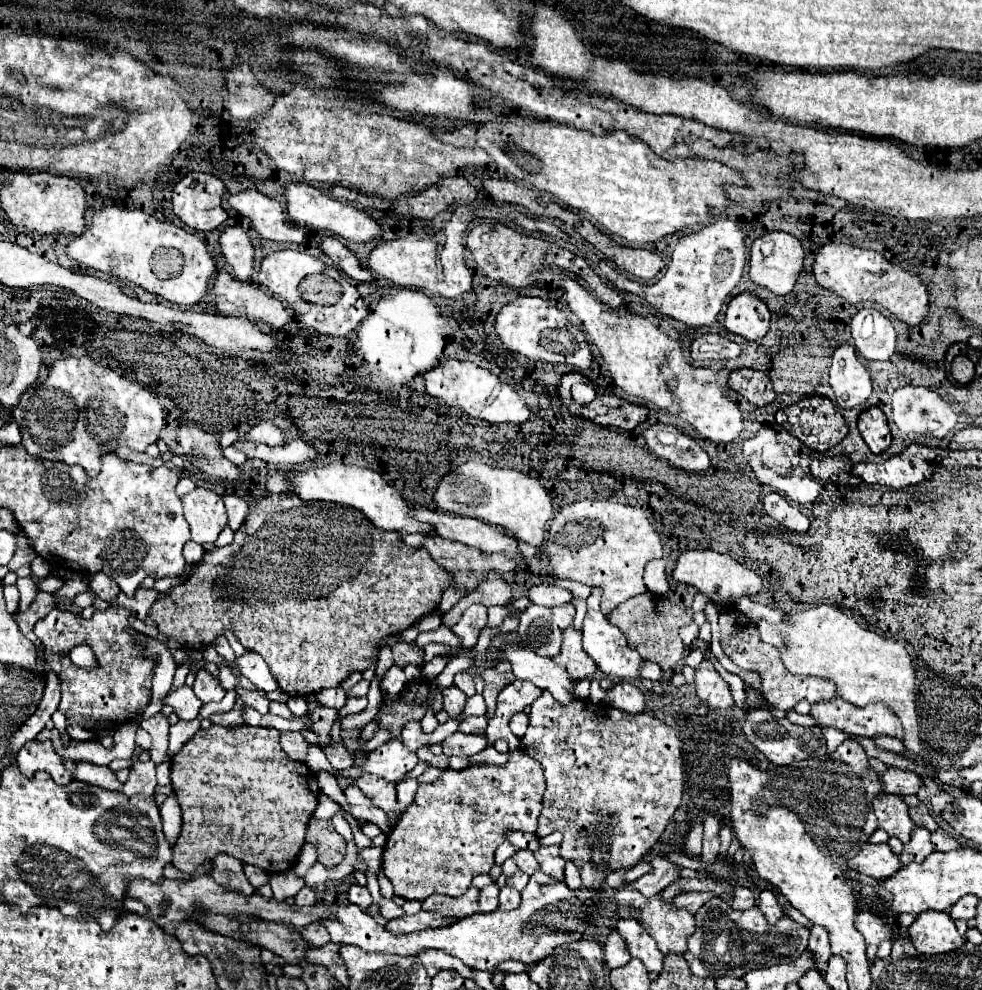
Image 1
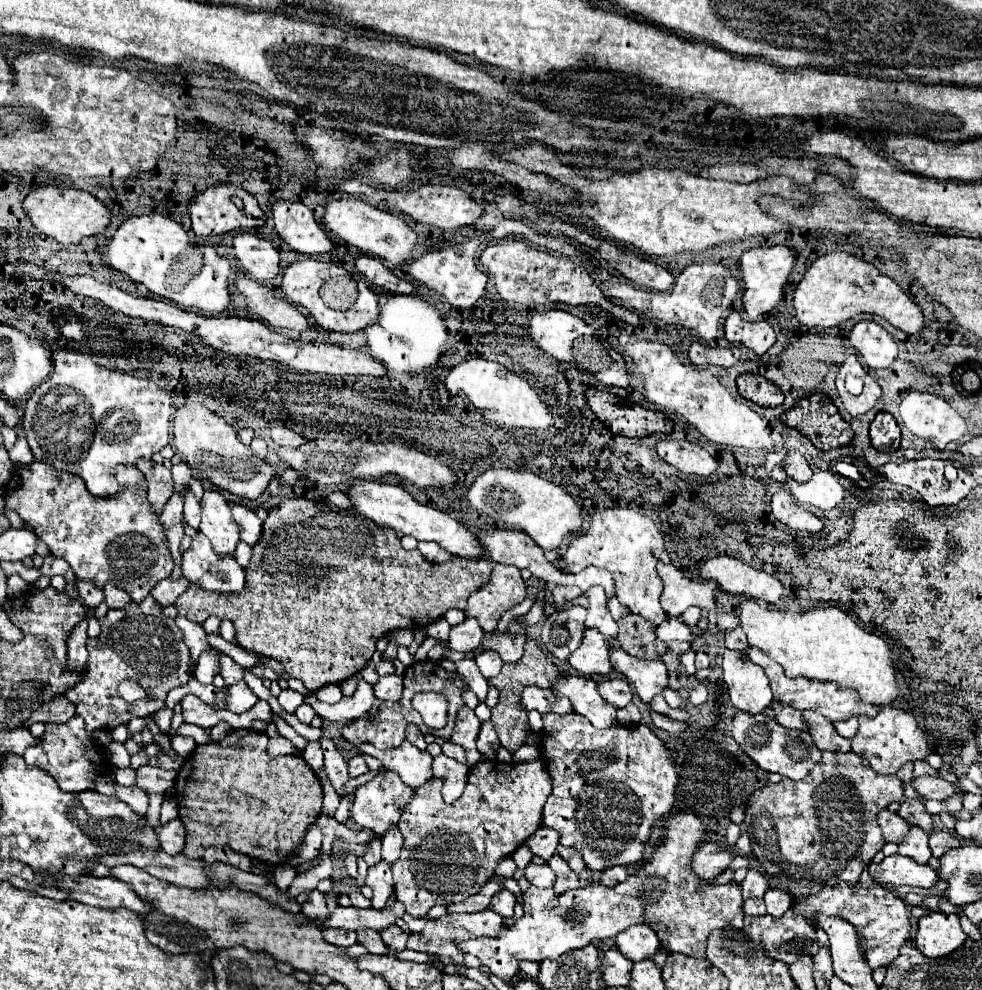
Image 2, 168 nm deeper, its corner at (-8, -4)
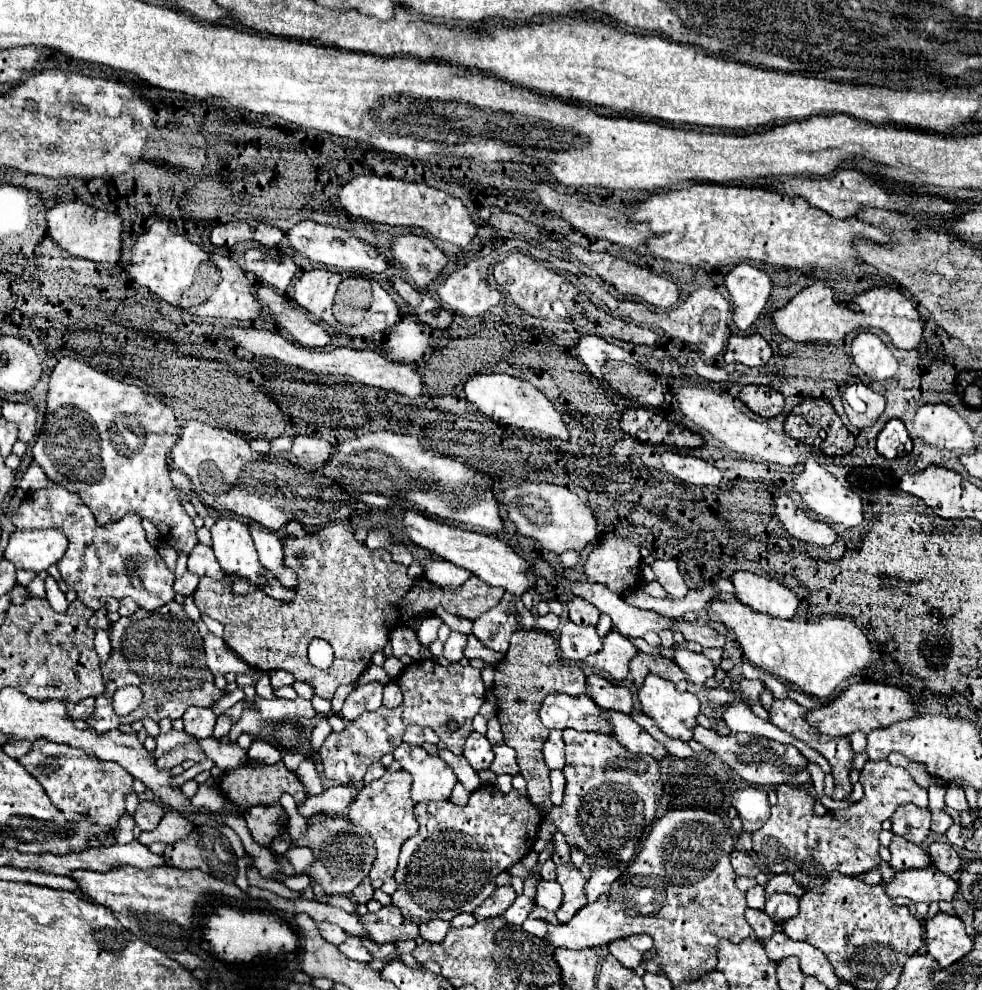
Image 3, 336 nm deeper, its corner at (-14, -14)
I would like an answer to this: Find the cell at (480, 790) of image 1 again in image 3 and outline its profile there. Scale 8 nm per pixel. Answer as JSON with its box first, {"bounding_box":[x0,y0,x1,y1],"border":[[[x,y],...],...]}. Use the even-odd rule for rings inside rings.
{"bounding_box":[391,786,541,924],"border":[[[495,786],[475,790],[467,806],[419,802],[415,816],[419,830],[401,848],[395,872],[397,890],[391,896],[401,914],[415,924],[431,918],[453,920],[461,912],[475,912],[497,888],[497,874],[531,850],[541,824],[541,814],[529,798],[519,798],[515,790],[501,794]]]}

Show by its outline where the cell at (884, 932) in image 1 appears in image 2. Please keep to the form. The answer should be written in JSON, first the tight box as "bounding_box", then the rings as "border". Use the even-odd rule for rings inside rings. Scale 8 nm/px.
{"bounding_box":[793,882,911,970],"border":[[[839,882],[835,888],[825,888],[817,896],[807,896],[803,900],[797,900],[793,904],[793,910],[797,914],[803,914],[813,926],[817,926],[813,922],[815,914],[841,916],[847,922],[851,922],[857,928],[857,934],[861,936],[861,948],[865,952],[865,958],[871,970],[879,966],[889,966],[899,956],[899,948],[907,942],[909,930],[911,930],[911,924],[909,924],[911,914],[905,900],[879,884],[871,884],[869,888],[863,888],[861,884],[849,886],[845,882]]]}

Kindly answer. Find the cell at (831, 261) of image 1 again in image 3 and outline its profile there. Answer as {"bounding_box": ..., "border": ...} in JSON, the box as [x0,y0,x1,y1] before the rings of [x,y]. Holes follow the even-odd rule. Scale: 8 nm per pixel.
{"bounding_box":[771,282,923,350],"border":[[[815,282],[813,286],[799,292],[789,304],[775,310],[771,314],[771,320],[773,320],[775,328],[779,330],[779,334],[787,336],[793,342],[817,342],[817,340],[837,342],[851,330],[879,328],[891,338],[895,348],[911,350],[919,344],[921,332],[923,332],[923,322],[919,318],[919,312],[915,310],[913,302],[909,298],[905,298],[899,290],[873,288],[861,296],[857,296],[855,302],[851,304],[851,302],[839,302],[835,290],[831,290],[823,282]],[[861,302],[865,302],[865,304],[861,304]],[[861,306],[867,306],[867,308],[861,308]]]}

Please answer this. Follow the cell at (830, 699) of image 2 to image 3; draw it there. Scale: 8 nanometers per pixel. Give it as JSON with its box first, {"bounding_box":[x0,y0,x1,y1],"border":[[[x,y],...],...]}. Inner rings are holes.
{"bounding_box":[807,682,917,738],"border":[[[857,682],[841,698],[835,698],[835,702],[831,702],[829,706],[809,710],[807,722],[811,726],[819,728],[819,732],[823,732],[831,738],[839,738],[839,736],[849,736],[857,730],[869,734],[877,728],[885,728],[895,722],[909,720],[915,714],[917,714],[917,708],[905,690],[901,690],[897,686],[875,684],[875,682]]]}

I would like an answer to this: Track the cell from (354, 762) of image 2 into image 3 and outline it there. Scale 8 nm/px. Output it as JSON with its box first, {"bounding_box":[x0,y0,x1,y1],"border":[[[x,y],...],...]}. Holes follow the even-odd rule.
{"bounding_box":[363,762,385,784],"border":[[[373,762],[373,764],[369,764],[369,768],[367,768],[367,772],[365,772],[365,778],[363,778],[363,782],[367,784],[367,782],[371,782],[371,780],[377,780],[379,776],[383,776],[385,774],[385,766],[381,764],[381,762]]]}

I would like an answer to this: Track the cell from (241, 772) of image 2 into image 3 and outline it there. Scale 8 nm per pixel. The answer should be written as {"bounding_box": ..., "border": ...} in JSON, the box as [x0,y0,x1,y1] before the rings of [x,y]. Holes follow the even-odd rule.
{"bounding_box":[221,762,305,808],"border":[[[283,762],[277,764],[263,764],[263,766],[251,766],[251,764],[243,764],[237,770],[231,770],[227,774],[223,774],[221,778],[221,792],[223,796],[233,802],[239,808],[253,808],[253,806],[269,806],[273,802],[277,802],[281,798],[281,794],[291,794],[295,798],[295,802],[305,800],[305,792],[303,792],[303,784],[297,780],[297,776],[293,772],[289,772],[285,768]]]}

